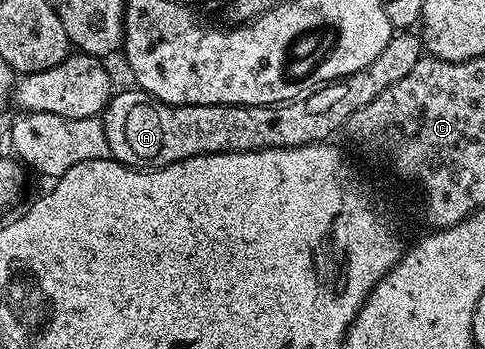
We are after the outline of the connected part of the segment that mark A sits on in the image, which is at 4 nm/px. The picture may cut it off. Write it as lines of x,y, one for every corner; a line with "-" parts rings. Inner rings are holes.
402,29
391,34
388,45
372,65
368,65
355,75
345,75
343,79
335,79
289,103
269,103
268,105
248,105
233,107
232,105
184,105
177,107
154,99
141,89
122,91
113,96
100,120
104,135
108,139
110,155
119,163
127,165
149,165
151,168
167,167
169,163
179,163
193,155
215,155
217,151
259,151
265,147
299,147
309,143
321,143
331,138
333,131
341,132
347,121
368,101
376,101
388,85
396,85
403,77
408,77
410,70
416,66
424,54
421,34
410,29

